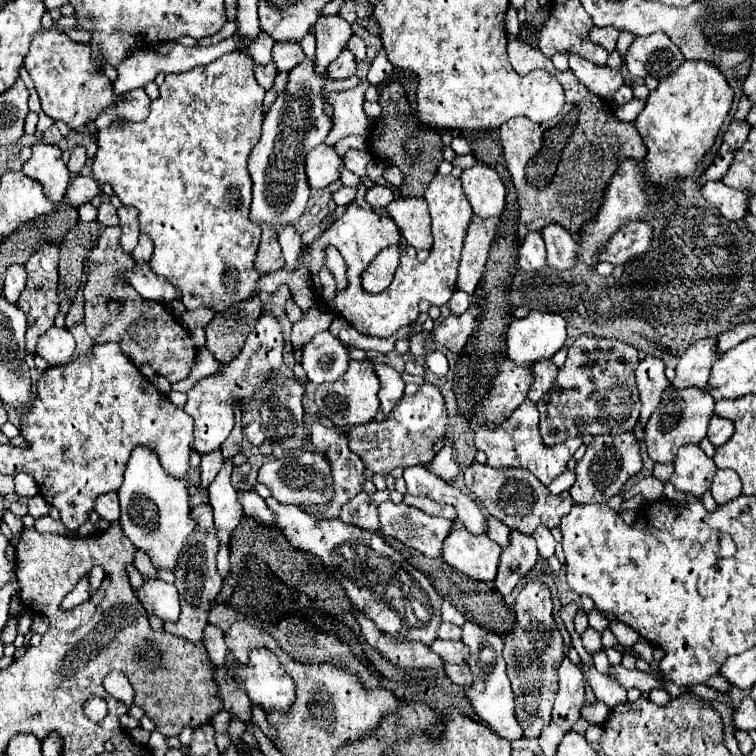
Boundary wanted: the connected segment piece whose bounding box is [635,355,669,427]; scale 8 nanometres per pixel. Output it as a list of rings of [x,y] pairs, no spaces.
[[[647,355],[639,363],[639,367],[635,369],[635,381],[637,381],[637,389],[639,389],[639,399],[641,399],[639,425],[645,427],[651,413],[659,405],[663,391],[669,387],[669,381],[665,377],[663,361],[655,359],[653,355]]]

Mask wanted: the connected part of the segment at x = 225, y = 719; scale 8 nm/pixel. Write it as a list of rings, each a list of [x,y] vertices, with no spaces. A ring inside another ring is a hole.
[[[220,711],[212,721],[212,724],[214,725],[214,729],[217,733],[221,734],[228,734],[228,728],[230,721],[232,719],[232,715],[229,714],[227,711]]]

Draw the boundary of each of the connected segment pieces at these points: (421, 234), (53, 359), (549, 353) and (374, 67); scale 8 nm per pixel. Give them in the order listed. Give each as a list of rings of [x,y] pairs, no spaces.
[[[387,207],[389,215],[401,229],[401,235],[415,249],[425,249],[427,231],[431,231],[431,217],[427,207]]]
[[[51,327],[45,335],[39,337],[35,347],[35,355],[45,359],[49,365],[63,365],[71,361],[75,351],[75,339],[67,329]]]
[[[531,311],[525,319],[515,319],[509,325],[507,355],[509,355],[509,359],[513,359],[519,365],[551,359],[565,345],[565,339],[567,339],[567,323],[561,315],[545,313],[545,311]]]
[[[383,47],[377,54],[367,74],[367,80],[372,86],[378,86],[383,83],[393,71],[393,66],[387,59],[386,51]]]

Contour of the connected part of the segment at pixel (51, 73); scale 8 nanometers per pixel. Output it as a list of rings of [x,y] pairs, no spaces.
[[[55,25],[41,27],[31,41],[25,57],[25,69],[29,71],[35,89],[41,99],[41,109],[53,121],[63,121],[69,127],[83,127],[95,121],[107,107],[113,107],[121,97],[113,93],[113,83],[95,63],[89,43],[75,43]]]

